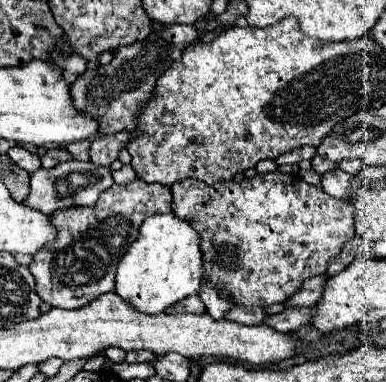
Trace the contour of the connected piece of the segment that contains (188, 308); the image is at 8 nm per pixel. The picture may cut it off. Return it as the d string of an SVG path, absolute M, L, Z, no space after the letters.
M194 294L194 296L186 296L186 298L184 298L184 300L180 300L178 304L170 306L166 312L170 312L170 314L178 314L178 312L204 314L204 312L206 312L206 308L202 308L202 300L200 300L200 296L198 296L198 294Z

